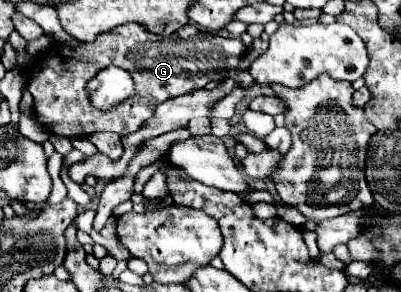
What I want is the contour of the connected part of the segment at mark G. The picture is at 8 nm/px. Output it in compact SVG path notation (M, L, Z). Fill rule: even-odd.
M128 23L120 25L120 29L112 29L112 33L100 33L96 41L80 43L74 49L58 43L40 57L40 63L34 61L28 71L26 89L34 97L36 119L54 135L68 139L92 135L98 131L128 135L138 131L162 101L206 87L210 73L222 75L224 71L238 67L244 53L246 47L240 39L228 39L212 33L196 33L186 41L178 39L176 33L154 39L154 35L148 33L142 25ZM108 65L118 65L132 75L136 83L136 97L120 103L110 111L98 111L90 105L84 87L90 77Z

